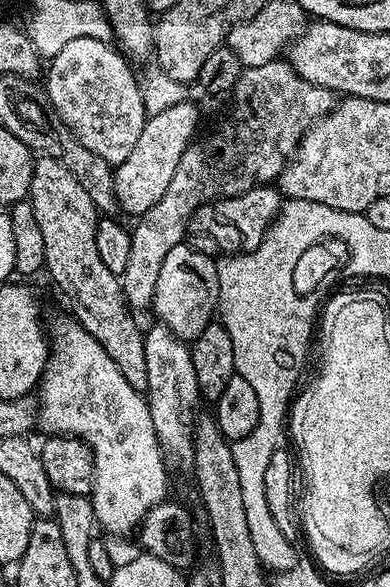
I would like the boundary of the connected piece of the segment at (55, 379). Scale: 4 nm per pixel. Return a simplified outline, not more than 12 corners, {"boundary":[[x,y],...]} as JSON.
{"boundary":[[78,320],[49,324],[44,433],[78,436],[95,523],[168,499],[146,395]]}

